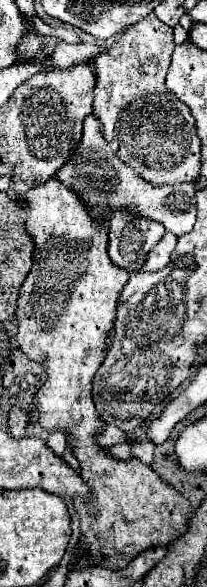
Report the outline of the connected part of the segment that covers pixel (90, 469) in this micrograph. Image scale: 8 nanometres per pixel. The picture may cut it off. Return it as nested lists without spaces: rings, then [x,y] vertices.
[[[49,180],[43,186],[35,186],[35,190],[27,192],[29,218],[27,232],[35,242],[33,252],[33,268],[25,278],[19,298],[17,298],[17,326],[19,326],[19,350],[27,354],[27,358],[35,360],[45,370],[45,380],[35,394],[39,424],[49,432],[65,432],[71,436],[67,444],[71,446],[73,456],[81,464],[81,480],[93,492],[93,504],[89,500],[73,498],[73,508],[79,514],[81,536],[73,550],[73,558],[69,562],[69,570],[73,570],[75,562],[81,556],[89,556],[93,566],[119,570],[125,568],[137,554],[151,546],[165,544],[169,546],[175,538],[179,538],[187,530],[187,522],[191,518],[189,502],[167,482],[163,482],[149,466],[145,466],[139,458],[131,456],[129,460],[121,460],[111,456],[109,450],[97,444],[97,436],[103,432],[105,424],[97,416],[93,398],[91,398],[91,380],[101,366],[103,358],[109,350],[109,336],[113,332],[113,320],[117,310],[117,300],[123,286],[129,280],[129,272],[117,268],[107,258],[107,226],[95,224],[91,212],[83,206],[73,190],[63,186],[57,180]]]

